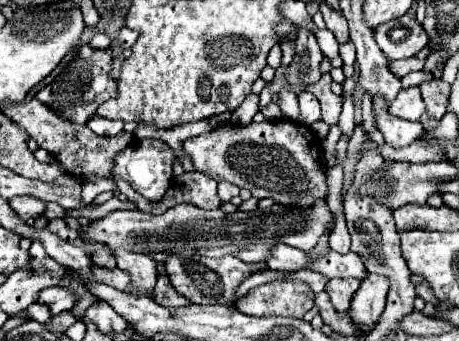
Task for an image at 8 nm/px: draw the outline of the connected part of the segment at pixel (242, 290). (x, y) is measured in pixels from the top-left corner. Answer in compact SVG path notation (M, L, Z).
M264 270L264 272L252 274L250 278L246 278L246 280L238 286L238 290L236 290L236 294L234 294L234 304L236 304L240 298L244 298L250 288L260 286L260 284L266 284L266 282L272 282L272 280L282 280L282 276L286 276L286 274L274 272L274 270Z

